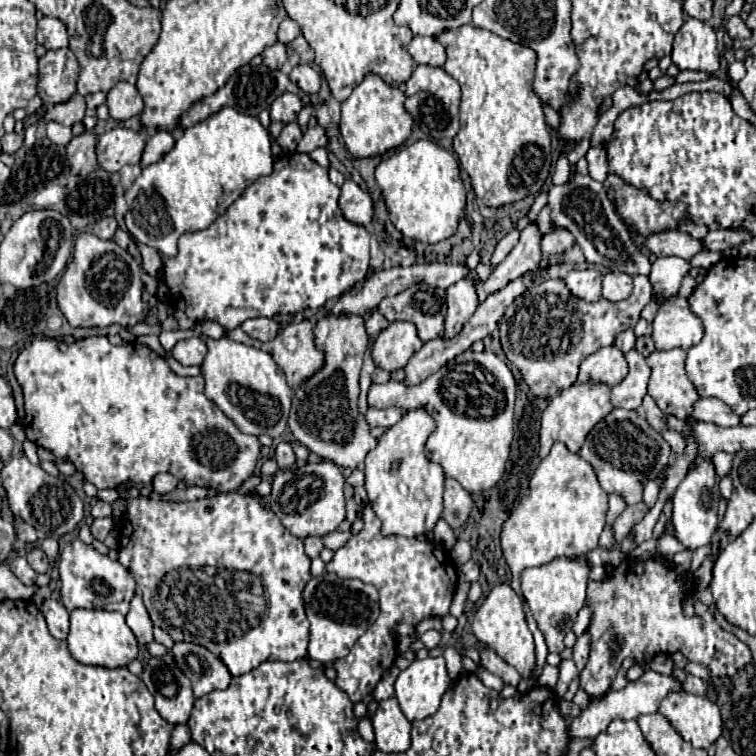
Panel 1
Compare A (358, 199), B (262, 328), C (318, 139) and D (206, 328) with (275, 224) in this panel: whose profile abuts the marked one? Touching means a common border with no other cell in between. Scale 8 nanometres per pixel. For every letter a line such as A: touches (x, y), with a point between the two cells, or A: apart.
A: touches (343, 214)
B: touches (256, 317)
C: touches (303, 152)
D: touches (214, 321)

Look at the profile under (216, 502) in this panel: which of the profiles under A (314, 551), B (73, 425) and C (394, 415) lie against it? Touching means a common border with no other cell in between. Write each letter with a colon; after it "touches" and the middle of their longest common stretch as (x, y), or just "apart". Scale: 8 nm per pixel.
A: touches (305, 550)
B: touches (228, 491)
C: apart

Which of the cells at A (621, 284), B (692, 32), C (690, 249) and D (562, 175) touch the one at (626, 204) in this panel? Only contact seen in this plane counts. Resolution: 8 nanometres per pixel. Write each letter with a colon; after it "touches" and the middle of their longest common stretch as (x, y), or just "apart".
A: apart
B: apart
C: touches (660, 231)
D: apart

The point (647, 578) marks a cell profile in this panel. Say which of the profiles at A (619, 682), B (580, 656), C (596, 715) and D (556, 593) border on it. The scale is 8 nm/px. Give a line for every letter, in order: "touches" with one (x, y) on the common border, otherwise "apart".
A: touches (620, 669)
B: touches (589, 650)
C: touches (602, 695)
D: touches (586, 592)

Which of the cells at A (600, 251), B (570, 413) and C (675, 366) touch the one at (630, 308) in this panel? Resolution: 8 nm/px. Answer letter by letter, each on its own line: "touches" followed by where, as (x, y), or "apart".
A: touches (640, 274)
B: touches (561, 391)
C: apart

